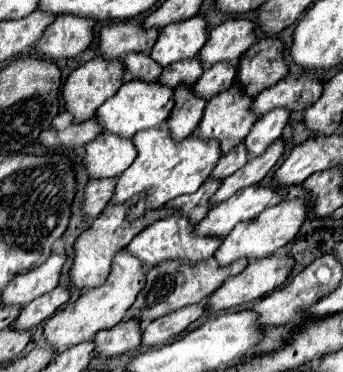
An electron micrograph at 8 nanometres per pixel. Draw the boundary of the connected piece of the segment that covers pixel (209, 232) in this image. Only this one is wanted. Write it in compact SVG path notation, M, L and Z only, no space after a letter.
M249 186L229 200L213 206L209 214L195 226L199 236L217 236L225 238L239 222L255 218L275 200L275 192L263 186Z

